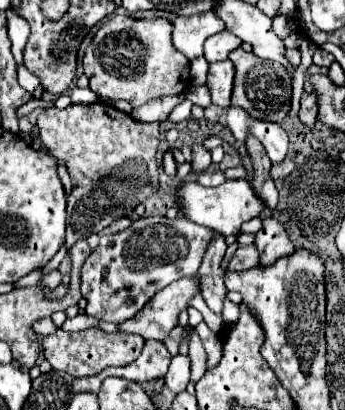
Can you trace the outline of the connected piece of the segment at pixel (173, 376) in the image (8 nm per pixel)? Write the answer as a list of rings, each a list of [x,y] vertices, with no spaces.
[[[172,358],[168,374],[166,374],[166,386],[172,394],[180,394],[186,390],[186,384],[190,380],[190,360],[186,358]]]

